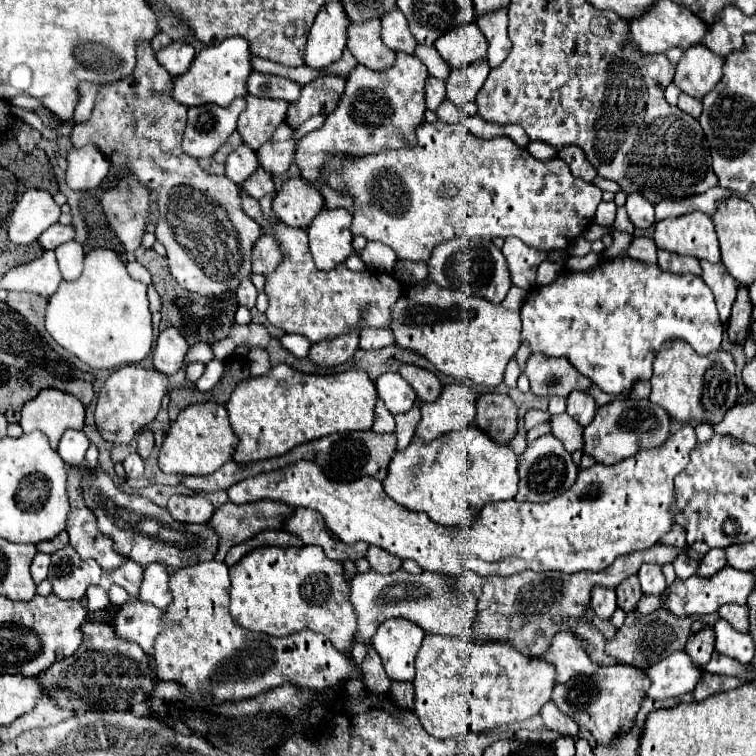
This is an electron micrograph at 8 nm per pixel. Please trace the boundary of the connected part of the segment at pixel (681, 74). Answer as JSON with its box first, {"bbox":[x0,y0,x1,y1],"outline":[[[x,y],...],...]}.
{"bbox":[673,45,723,99],"outline":[[[705,45],[691,47],[683,53],[677,63],[677,73],[673,83],[687,95],[695,99],[703,99],[713,85],[719,83],[723,69],[723,57],[717,57],[713,51],[705,49]]]}

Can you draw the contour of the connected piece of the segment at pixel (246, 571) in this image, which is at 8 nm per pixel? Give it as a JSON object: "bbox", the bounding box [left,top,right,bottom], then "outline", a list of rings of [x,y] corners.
{"bbox":[229,545,359,667],"outline":[[[315,545],[301,549],[257,547],[237,565],[233,565],[229,573],[229,611],[237,625],[273,637],[287,637],[303,629],[325,633],[333,647],[345,655],[351,665],[359,667],[351,657],[351,645],[357,631],[357,615],[349,603],[351,589],[343,575],[341,561],[327,559],[323,549],[317,549]]]}

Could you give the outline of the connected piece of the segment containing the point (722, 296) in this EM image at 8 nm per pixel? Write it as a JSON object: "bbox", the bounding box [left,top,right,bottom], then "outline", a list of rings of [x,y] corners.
{"bbox":[701,261,737,321],"outline":[[[701,261],[701,279],[707,283],[707,287],[715,295],[721,321],[727,321],[733,301],[737,297],[737,281],[733,281],[733,277],[725,273],[725,265],[709,263],[709,261]]]}

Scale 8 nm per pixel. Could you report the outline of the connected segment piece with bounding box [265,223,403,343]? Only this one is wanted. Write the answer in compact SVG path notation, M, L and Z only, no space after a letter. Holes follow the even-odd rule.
M277 223L277 229L271 233L281 241L285 249L285 261L267 275L265 291L269 295L267 319L273 327L283 329L285 333L301 333L311 343L323 341L325 337L337 337L345 329L361 327L389 327L389 307L403 293L403 285L383 271L351 271L345 263L333 267L331 271L315 269L311 263L311 253L307 245L307 233L303 229L293 229L283 223ZM363 307L367 307L367 317L361 317Z

